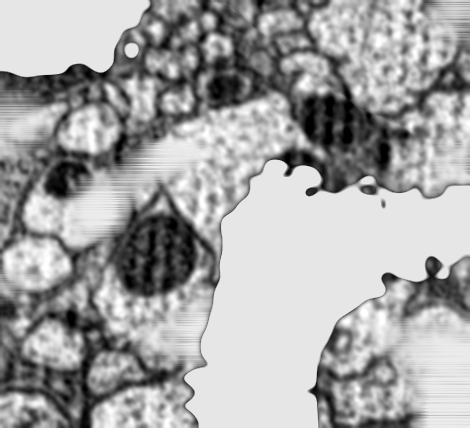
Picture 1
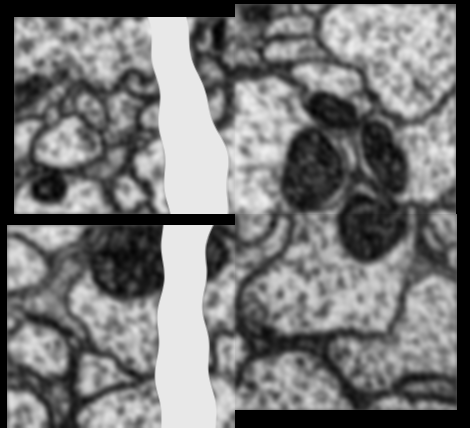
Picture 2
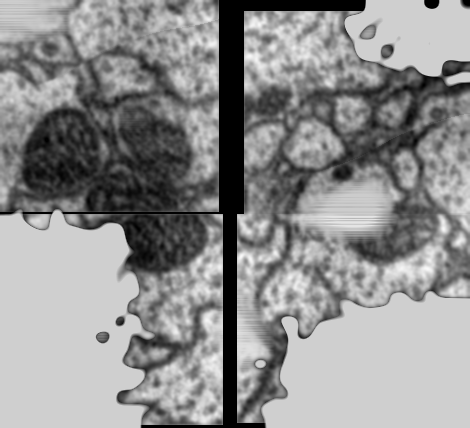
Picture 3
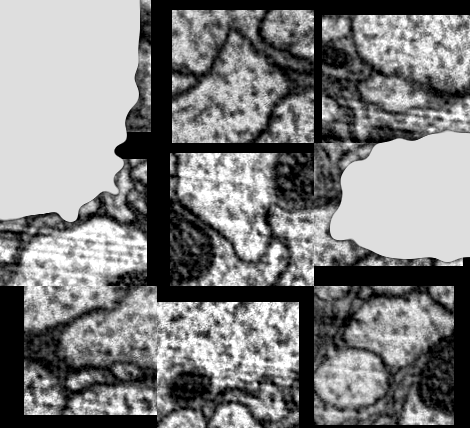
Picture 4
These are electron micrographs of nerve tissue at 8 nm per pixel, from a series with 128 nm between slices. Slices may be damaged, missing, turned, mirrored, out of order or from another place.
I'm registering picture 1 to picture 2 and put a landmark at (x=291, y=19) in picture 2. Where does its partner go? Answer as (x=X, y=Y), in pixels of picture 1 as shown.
(x=291, y=8)

